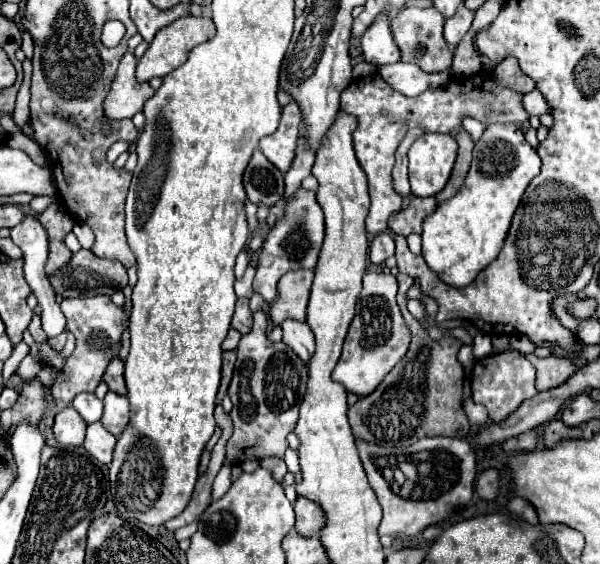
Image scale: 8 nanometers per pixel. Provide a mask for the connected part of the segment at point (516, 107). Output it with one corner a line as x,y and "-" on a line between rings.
479,72
479,74
473,74
469,78
455,78
453,76
447,84
443,84
435,90
433,88
425,90
423,94
419,94
415,98
407,98
401,92
393,90
379,74
369,74
365,78
353,80
345,88
345,92
341,94
341,110
357,118
357,130
353,134
353,146
355,146
355,154
357,154
357,160
359,160
361,168
365,168
367,182
369,182
369,196
371,196
371,206
369,206
369,214
367,214
367,220
365,220
367,232
371,232
371,234
385,232
389,228
389,224
387,224
389,218
401,210
403,200
397,198
397,192
393,192
391,170
393,170
393,164
395,164
395,150
411,128
423,128
425,132
445,132
445,134
449,134
449,132
453,132
461,126
463,118
475,118
485,128
489,124
523,124
523,122
529,120
529,114
525,112
521,100
523,100
521,92
515,92
515,90
499,84
487,72

